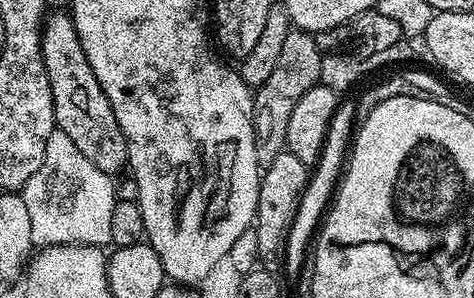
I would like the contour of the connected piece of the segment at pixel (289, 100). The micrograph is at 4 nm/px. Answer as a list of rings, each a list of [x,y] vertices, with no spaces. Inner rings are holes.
[[[292,28],[289,35],[285,35],[285,44],[281,46],[281,56],[270,73],[269,79],[261,83],[253,93],[255,106],[251,122],[255,132],[255,146],[257,147],[257,159],[260,166],[266,167],[277,159],[287,148],[287,136],[289,135],[289,118],[293,116],[293,107],[297,107],[301,95],[309,91],[313,86],[320,84],[321,59],[323,50],[320,49],[318,40],[312,34],[303,29]]]

